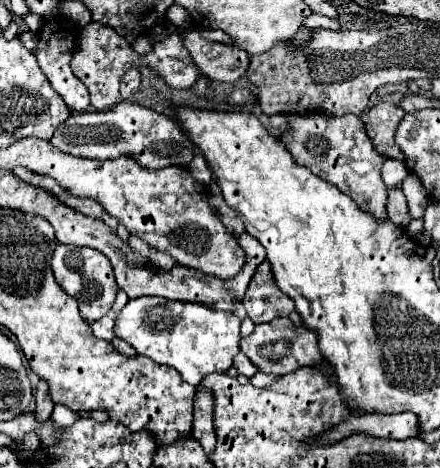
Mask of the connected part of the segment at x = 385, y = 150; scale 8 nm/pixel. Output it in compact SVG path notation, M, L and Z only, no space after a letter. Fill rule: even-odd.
M379 102L363 116L365 130L379 154L389 158L399 158L399 160L405 158L395 144L395 130L403 120L403 116L405 110L391 102Z

